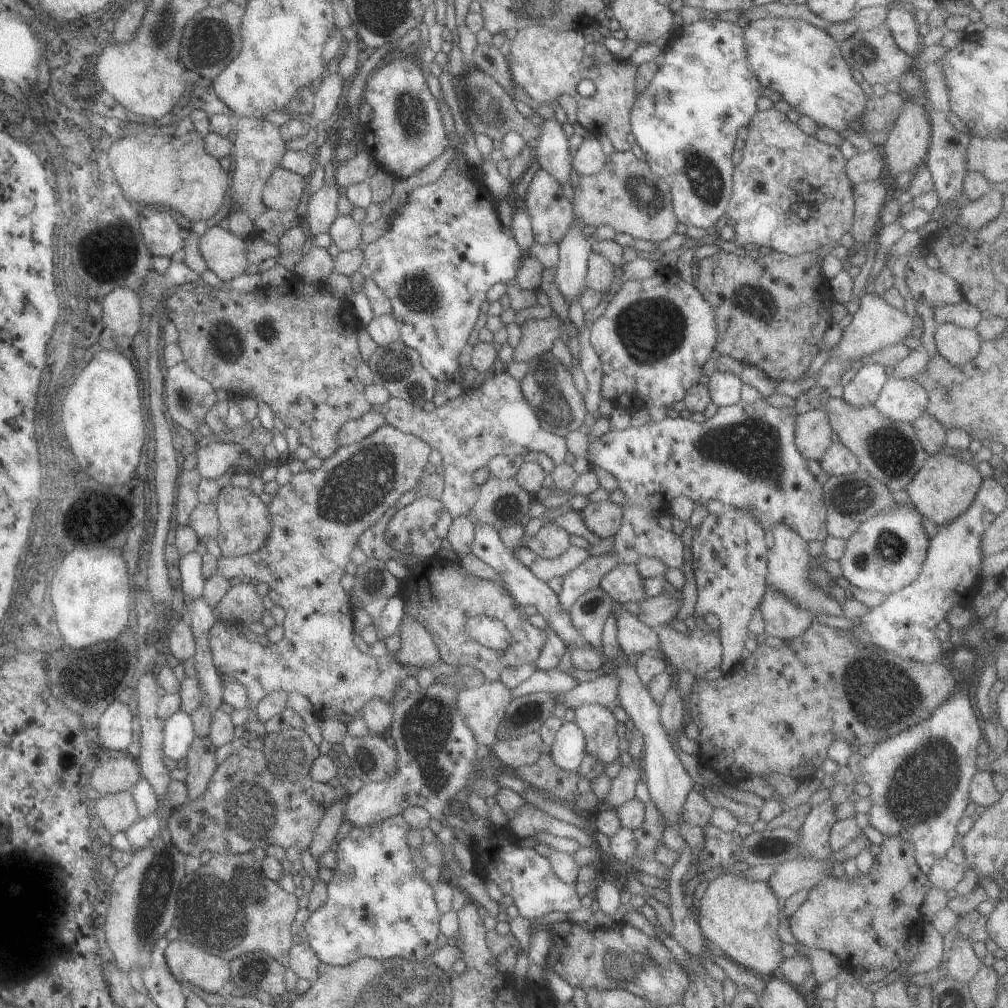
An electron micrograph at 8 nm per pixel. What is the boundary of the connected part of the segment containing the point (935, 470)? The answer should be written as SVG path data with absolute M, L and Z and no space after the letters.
M938 451L925 458L923 466L915 472L904 490L917 513L939 526L959 516L971 504L981 482L981 476L973 461L961 460Z

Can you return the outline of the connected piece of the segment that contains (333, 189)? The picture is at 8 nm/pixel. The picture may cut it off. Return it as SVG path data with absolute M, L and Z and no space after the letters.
M323 184L319 190L309 196L302 222L309 226L308 230L311 234L328 232L331 222L338 216L336 202L340 193L341 191L336 185Z

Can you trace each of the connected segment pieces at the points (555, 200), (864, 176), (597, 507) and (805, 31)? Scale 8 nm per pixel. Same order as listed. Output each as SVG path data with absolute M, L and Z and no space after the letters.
M541 168L531 176L520 204L529 214L535 243L556 244L573 222L571 204L564 198L562 186Z
M874 148L862 153L857 151L857 154L846 160L845 176L853 185L874 180L881 174L884 162L879 149Z
M608 500L588 502L578 514L587 531L592 533L596 540L614 536L622 520L622 508Z
M764 17L744 27L743 41L745 60L761 87L778 92L792 111L811 118L816 126L838 133L864 114L866 96L841 58L838 42L825 30L801 20Z

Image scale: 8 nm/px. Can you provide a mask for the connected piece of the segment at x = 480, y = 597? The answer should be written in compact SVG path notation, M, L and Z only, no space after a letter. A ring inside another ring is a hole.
M381 516L371 524L371 527L359 534L356 546L370 558L383 562L391 559L406 568L407 576L398 582L398 595L403 601L403 614L415 618L429 632L439 659L453 668L459 664L469 664L474 671L483 674L486 682L498 680L505 666L532 664L537 659L545 644L545 632L527 622L526 617L522 615L521 607L516 605L500 582L471 576L461 566L454 569L452 562L440 558L437 554L423 558L415 554L396 552L385 542L383 530L386 530L387 522L389 518ZM476 615L484 615L501 622L511 636L511 644L503 650L495 651L469 640L463 632L463 626L469 618Z

